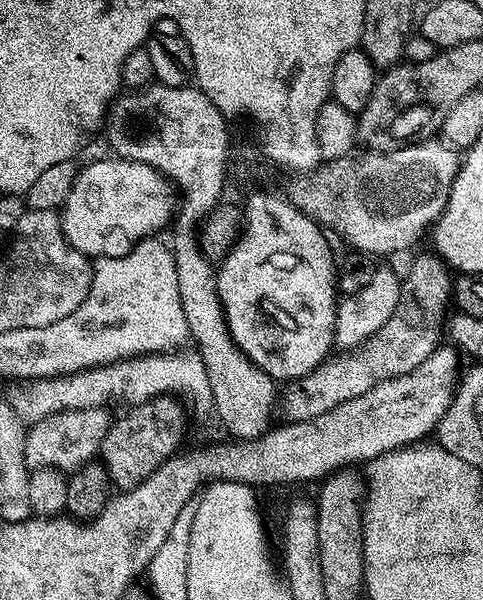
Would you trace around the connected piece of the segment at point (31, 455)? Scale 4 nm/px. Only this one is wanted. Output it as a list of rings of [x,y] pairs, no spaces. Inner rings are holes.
[[[108,408],[64,409],[42,421],[32,422],[25,435],[25,462],[35,469],[57,469],[69,475],[92,462],[100,454],[101,444],[111,424]]]

